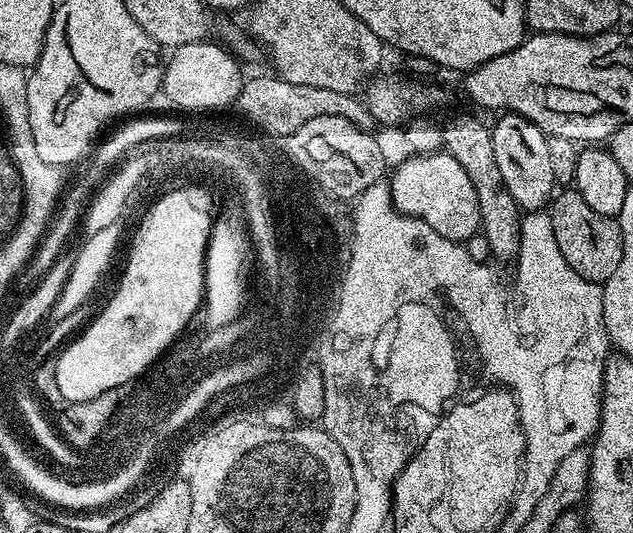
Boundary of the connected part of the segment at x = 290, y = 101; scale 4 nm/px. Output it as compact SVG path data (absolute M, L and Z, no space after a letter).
M277 74L269 75L254 76L251 80L250 77L243 79L236 108L239 108L256 127L263 128L270 136L279 136L279 138L290 136L296 130L300 130L304 122L309 122L311 118L320 118L324 114L336 114L340 118L348 118L348 122L367 130L375 127L374 116L357 95L340 90L324 90L320 86L300 86L283 80Z

